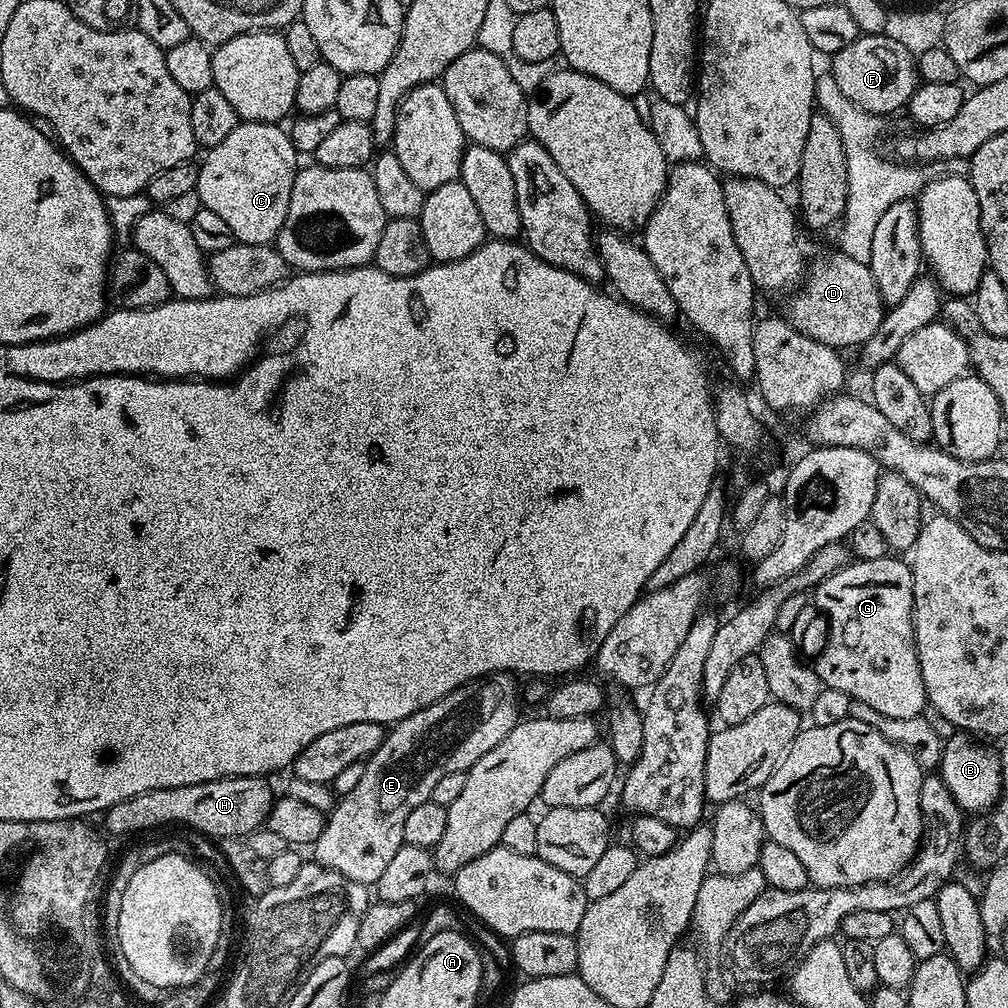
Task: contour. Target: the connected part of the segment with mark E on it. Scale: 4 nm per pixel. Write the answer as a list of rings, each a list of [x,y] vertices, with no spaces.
[[[494,672],[481,680],[471,680],[438,698],[438,702],[419,708],[405,720],[391,725],[382,746],[378,746],[378,750],[374,750],[374,754],[364,761],[365,770],[358,786],[350,793],[341,795],[332,811],[327,813],[322,834],[314,845],[315,863],[359,884],[375,885],[376,880],[382,878],[394,854],[398,854],[398,850],[405,844],[406,817],[422,806],[422,802],[432,799],[434,782],[440,781],[445,774],[467,772],[474,766],[474,762],[478,762],[478,758],[482,758],[482,754],[494,750],[494,746],[498,746],[498,742],[502,742],[502,738],[506,738],[506,734],[510,734],[510,730],[521,719],[516,680],[517,677],[511,672]]]

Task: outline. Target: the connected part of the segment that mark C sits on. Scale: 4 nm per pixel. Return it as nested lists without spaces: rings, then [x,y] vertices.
[[[253,120],[237,123],[236,128],[230,130],[230,135],[218,142],[218,146],[207,149],[203,153],[204,161],[199,161],[196,193],[200,203],[206,210],[214,210],[214,214],[224,219],[237,244],[272,244],[278,230],[282,230],[282,222],[286,222],[290,190],[294,190],[294,178],[298,171],[298,153],[292,145],[291,135],[280,127],[279,123],[263,124]]]

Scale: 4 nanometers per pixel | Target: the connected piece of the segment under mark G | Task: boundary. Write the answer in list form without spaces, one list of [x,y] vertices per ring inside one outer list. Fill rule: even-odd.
[[[889,554],[873,560],[850,562],[842,570],[830,574],[830,578],[826,578],[821,584],[816,585],[814,603],[817,608],[820,608],[828,615],[828,641],[826,642],[826,650],[822,650],[822,654],[815,657],[814,667],[816,673],[820,676],[820,682],[823,687],[842,690],[842,694],[850,694],[853,700],[866,702],[866,706],[874,706],[874,710],[878,710],[878,714],[886,714],[886,718],[914,718],[925,711],[924,708],[928,704],[928,695],[922,682],[922,670],[918,666],[918,650],[916,649],[916,639],[914,638],[914,622],[912,621],[914,582],[912,581],[912,569],[905,561],[903,564],[902,561],[895,560],[895,558],[900,559],[895,555]]]

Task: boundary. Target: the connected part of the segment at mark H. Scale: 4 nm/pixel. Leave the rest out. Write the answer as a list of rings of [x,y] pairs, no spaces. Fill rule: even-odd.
[[[231,776],[194,786],[150,790],[126,802],[118,802],[103,813],[104,824],[116,836],[127,832],[148,832],[163,824],[185,824],[196,832],[215,838],[244,838],[267,821],[274,803],[269,781],[262,776]]]

